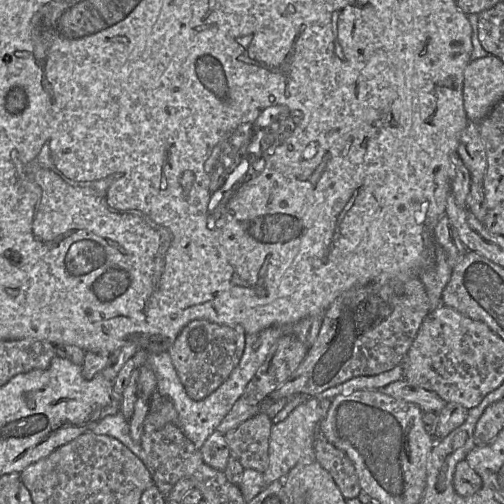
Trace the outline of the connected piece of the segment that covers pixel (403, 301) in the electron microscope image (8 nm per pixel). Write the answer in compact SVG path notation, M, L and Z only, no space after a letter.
M419 276L406 282L367 284L347 290L337 297L324 313L318 336L305 359L296 371L268 396L269 400L276 402L300 394L315 396L352 378L374 376L401 365L429 312L429 297Z

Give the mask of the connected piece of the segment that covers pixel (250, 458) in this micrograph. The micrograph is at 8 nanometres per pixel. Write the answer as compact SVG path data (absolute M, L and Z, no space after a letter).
M259 412L224 436L235 457L244 469L264 473L268 466L271 418Z

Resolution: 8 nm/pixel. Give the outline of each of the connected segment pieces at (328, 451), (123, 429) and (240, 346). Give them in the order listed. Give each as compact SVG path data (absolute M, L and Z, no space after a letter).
M318 430L314 439L316 462L326 470L345 499L358 498L361 490L359 479L351 459L336 448Z
M119 411L99 421L91 430L98 435L107 435L116 438L129 448L148 468L148 459L141 444L136 443L130 436L130 423Z
M196 319L186 324L168 350L187 395L201 401L218 389L239 364L245 348L245 330L240 325L225 325Z

